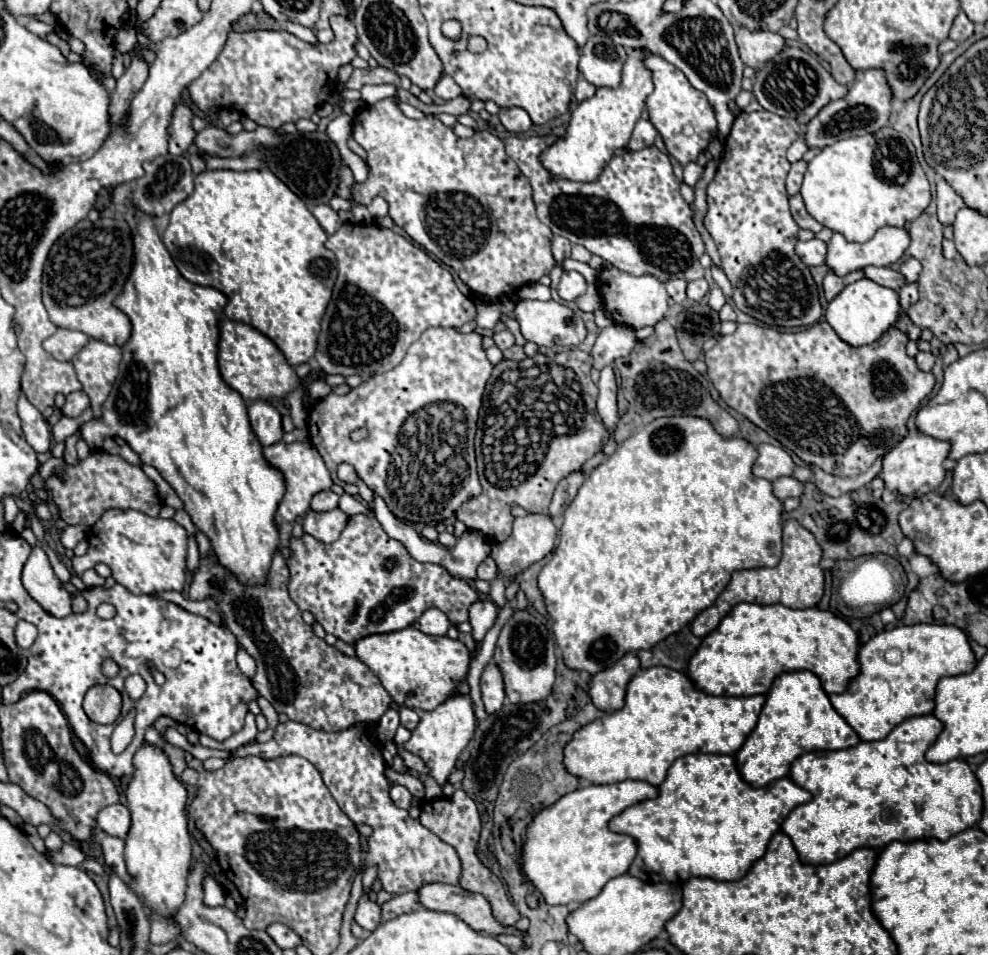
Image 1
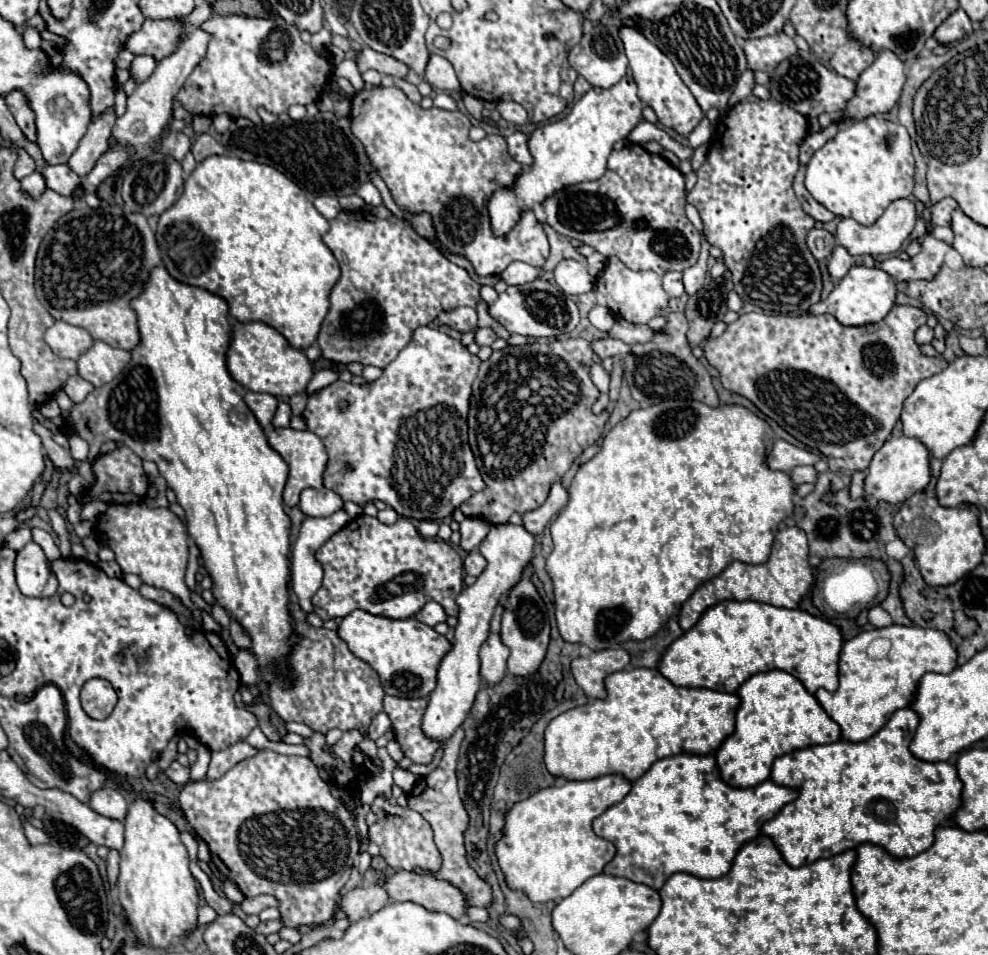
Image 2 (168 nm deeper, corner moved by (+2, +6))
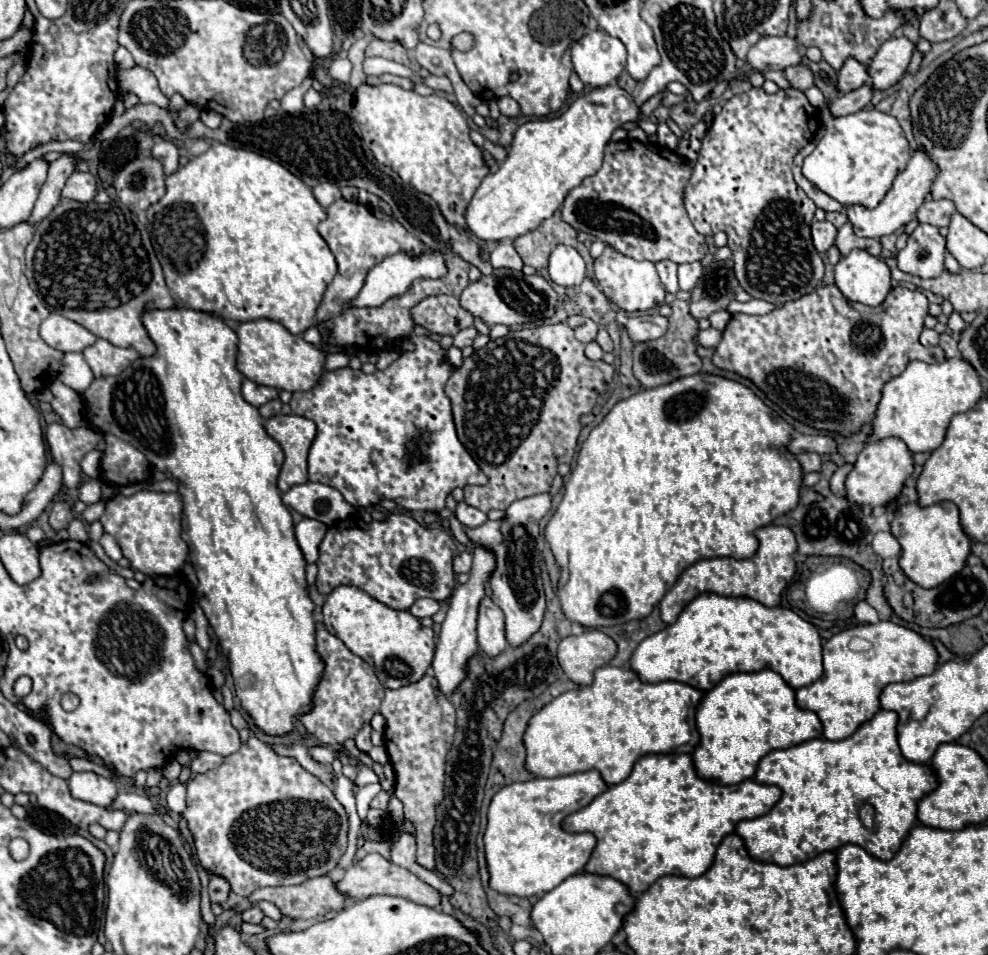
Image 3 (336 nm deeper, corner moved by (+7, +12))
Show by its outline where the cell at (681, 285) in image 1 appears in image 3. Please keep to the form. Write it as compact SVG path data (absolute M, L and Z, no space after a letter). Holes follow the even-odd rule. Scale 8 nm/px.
M662 260L662 262L656 262L656 270L658 270L658 276L660 276L666 292L676 294L680 290L678 278L676 278L676 264L670 260Z

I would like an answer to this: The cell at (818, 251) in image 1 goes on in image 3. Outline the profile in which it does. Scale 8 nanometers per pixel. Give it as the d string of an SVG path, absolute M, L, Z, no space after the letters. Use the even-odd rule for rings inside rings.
M814 220L812 222L812 240L814 240L814 246L818 252L826 252L828 248L834 246L834 240L836 240L836 226L830 224L830 222L818 222Z

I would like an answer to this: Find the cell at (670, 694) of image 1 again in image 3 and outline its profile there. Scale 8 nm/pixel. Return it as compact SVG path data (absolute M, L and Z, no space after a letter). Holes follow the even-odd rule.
M602 666L594 672L592 684L560 694L528 720L526 768L542 778L596 770L606 786L620 784L640 756L694 752L700 740L694 722L700 698L702 692L688 684L644 684L632 670Z

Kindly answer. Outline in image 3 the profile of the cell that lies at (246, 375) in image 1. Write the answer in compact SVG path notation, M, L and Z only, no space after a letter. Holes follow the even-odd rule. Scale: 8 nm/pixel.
M272 320L244 322L238 326L236 334L238 334L238 370L246 378L288 392L306 392L320 382L320 376L324 374L326 354L318 346L306 342L302 336L290 334L282 324Z

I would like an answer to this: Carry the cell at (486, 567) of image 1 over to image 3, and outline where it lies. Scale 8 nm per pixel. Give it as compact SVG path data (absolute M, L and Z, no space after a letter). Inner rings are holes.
M462 552L454 558L454 572L460 574L460 572L470 572L472 568L472 556L468 552Z

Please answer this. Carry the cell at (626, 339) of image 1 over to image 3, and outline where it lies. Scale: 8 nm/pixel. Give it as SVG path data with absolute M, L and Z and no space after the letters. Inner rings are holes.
M656 314L632 316L626 320L626 330L634 342L648 342L660 338L668 330L668 320Z

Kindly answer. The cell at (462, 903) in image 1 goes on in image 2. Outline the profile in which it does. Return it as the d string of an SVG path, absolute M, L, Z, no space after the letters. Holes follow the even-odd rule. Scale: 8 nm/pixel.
M401 870L389 876L383 886L393 902L409 900L425 906L427 910L445 912L455 920L463 920L467 916L469 902L465 894L461 894L461 890L451 882L441 882L441 878Z

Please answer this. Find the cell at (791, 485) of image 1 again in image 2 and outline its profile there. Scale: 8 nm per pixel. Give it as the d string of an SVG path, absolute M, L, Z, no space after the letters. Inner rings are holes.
M797 466L789 472L793 484L805 484L805 482L815 482L817 480L817 472L813 466Z

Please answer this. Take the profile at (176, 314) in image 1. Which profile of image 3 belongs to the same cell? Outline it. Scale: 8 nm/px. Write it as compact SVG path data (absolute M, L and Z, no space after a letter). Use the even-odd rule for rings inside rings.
M174 308L174 310L152 310L146 312L142 318L150 338L156 342L158 352L152 358L140 358L138 362L134 362L126 372L122 372L116 378L98 378L90 384L90 388L84 392L84 402L86 402L86 418L88 424L92 428L96 428L102 434L114 434L126 442L130 442L132 446L136 446L146 458L148 462L164 472L168 478L178 482L178 492L182 494L184 500L184 516L182 516L182 538L188 542L190 546L190 562L196 570L198 576L198 606L204 610L214 634L218 636L222 654L228 658L228 668L230 674L234 678L234 688L236 688L236 696L240 700L242 710L252 718L254 726L258 730L262 730L268 736L284 736L290 734L294 730L294 722L300 714L308 714L312 710L312 696L316 692L316 684L320 682L320 676L324 672L324 662L320 658L320 654L316 652L316 622L312 618L314 612L314 602L310 600L310 592L308 592L308 582L304 576L304 568L306 568L306 560L304 554L300 552L300 546L294 538L294 522L292 516L288 512L288 508L284 506L276 480L280 474L280 468L276 464L274 458L280 458L280 464L284 460L282 448L276 440L272 440L262 424L262 416L258 414L258 410L248 404L240 392L242 386L242 372L236 368L236 354L238 354L238 338L234 334L232 328L228 328L224 324L222 318L206 314L206 312L196 312L196 310L188 310L188 308Z

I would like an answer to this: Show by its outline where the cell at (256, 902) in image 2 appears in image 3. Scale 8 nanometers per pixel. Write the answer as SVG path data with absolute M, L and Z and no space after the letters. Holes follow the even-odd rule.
M318 876L296 886L258 888L250 896L250 902L260 900L274 902L282 916L290 920L314 920L316 916L324 916L330 908L342 910L346 904L346 896L334 888L330 876Z

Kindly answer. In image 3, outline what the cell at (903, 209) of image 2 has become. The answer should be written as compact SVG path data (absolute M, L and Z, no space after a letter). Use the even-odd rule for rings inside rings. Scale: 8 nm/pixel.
M918 148L910 162L908 162L908 168L896 176L892 188L888 190L888 194L884 196L884 200L876 206L876 208L864 208L860 204L852 204L848 206L848 220L852 222L854 226L854 232L858 236L864 236L864 238L882 238L882 236L888 236L892 234L894 230L898 230L900 226L908 224L910 220L916 218L916 210L922 206L926 194L930 192L930 186L932 182L936 180L938 176L938 168L936 164L932 162L932 158L924 152L924 148Z

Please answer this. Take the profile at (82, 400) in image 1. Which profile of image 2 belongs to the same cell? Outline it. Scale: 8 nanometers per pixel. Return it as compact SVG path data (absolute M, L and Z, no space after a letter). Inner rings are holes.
M71 376L69 380L67 380L67 384L63 386L63 390L67 392L67 396L75 402L75 404L79 404L79 402L83 402L91 392L93 392L93 386L87 382L87 380L83 380L81 376Z

